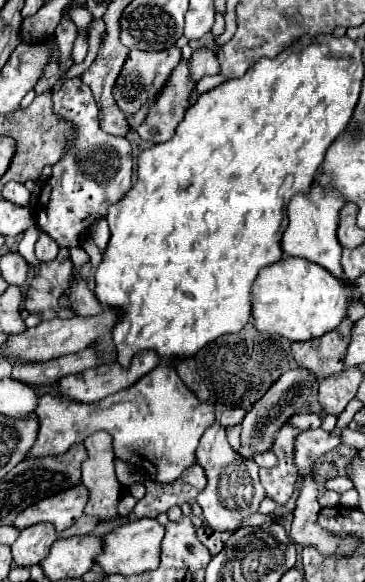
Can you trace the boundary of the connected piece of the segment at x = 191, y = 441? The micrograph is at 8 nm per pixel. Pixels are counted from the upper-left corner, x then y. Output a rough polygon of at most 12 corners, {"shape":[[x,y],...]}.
{"shape":[[161,363],[99,405],[39,397],[27,457],[107,429],[119,459],[171,483],[213,405]]}

